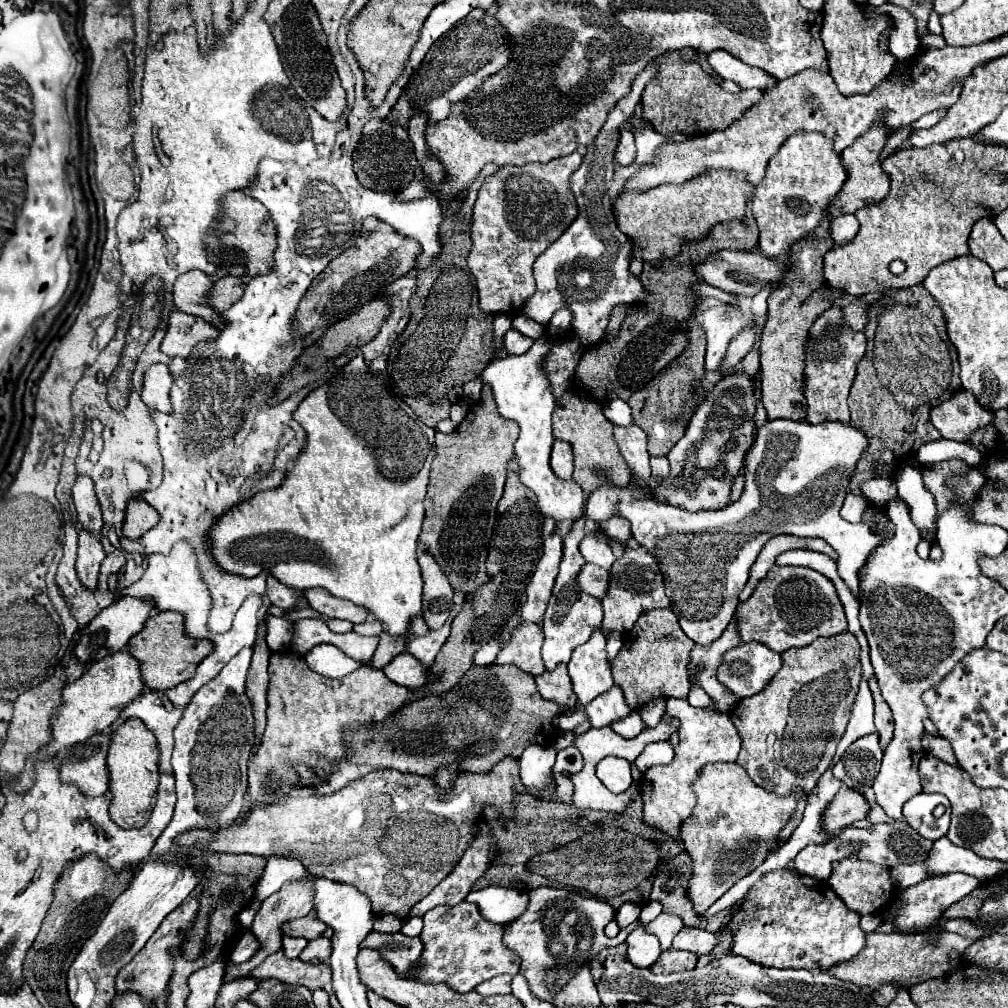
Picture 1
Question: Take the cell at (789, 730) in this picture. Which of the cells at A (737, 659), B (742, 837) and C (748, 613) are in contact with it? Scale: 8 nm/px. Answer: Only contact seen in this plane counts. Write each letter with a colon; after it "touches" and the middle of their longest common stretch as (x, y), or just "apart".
A: touches (769, 682)
B: touches (763, 787)
C: touches (813, 641)

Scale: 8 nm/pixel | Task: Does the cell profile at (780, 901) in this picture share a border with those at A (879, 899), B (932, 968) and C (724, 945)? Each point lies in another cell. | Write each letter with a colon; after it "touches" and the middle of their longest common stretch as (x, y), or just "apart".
A: touches (841, 899)
B: touches (851, 958)
C: touches (731, 937)

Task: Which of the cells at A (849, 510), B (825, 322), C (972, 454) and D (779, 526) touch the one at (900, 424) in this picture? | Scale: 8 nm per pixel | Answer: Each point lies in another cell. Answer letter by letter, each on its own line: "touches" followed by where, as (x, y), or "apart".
A: touches (854, 493)
B: touches (854, 376)
C: touches (925, 443)
D: touches (862, 453)

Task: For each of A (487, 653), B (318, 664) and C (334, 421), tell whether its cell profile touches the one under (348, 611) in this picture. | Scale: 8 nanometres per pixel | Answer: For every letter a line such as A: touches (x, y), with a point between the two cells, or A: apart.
A: apart
B: apart
C: touches (340, 597)

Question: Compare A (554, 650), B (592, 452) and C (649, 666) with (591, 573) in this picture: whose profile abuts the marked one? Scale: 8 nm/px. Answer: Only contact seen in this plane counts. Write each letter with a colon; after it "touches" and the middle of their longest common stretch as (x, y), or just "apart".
A: touches (582, 589)
B: apart
C: apart

